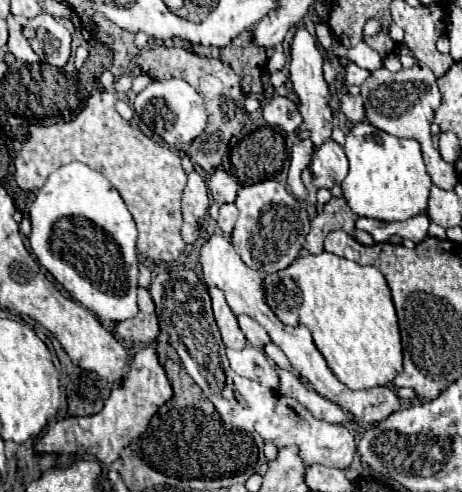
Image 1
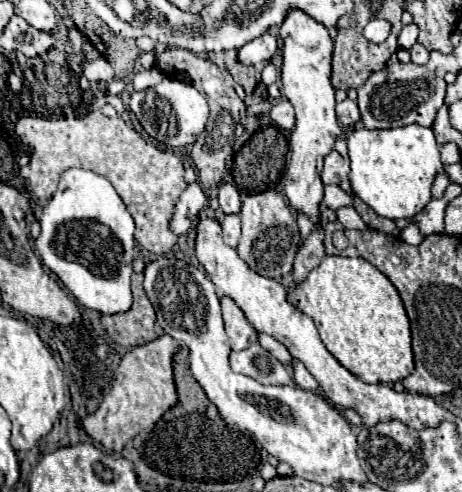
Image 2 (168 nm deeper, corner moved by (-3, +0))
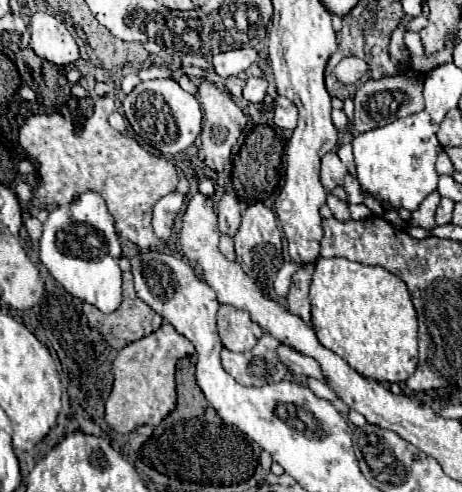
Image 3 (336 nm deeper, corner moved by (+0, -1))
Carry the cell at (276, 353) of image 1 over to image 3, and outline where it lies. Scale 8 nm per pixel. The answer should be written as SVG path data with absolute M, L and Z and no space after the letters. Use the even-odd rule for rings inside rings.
M307 378L307 386L319 396L319 398L325 398L325 400L335 400L337 394L321 380L315 380L315 378Z

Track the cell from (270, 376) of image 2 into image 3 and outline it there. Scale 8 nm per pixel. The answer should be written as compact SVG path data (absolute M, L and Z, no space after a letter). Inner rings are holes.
M263 334L257 346L249 352L221 352L223 368L243 386L265 386L275 384L285 378L287 368L279 362L275 350L279 342L269 334Z

